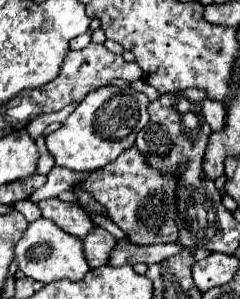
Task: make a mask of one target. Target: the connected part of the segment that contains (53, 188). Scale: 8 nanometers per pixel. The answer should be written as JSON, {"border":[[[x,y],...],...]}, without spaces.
{"border":[[[52,167],[50,173],[48,173],[48,181],[40,189],[36,189],[36,193],[32,193],[32,201],[40,203],[44,199],[58,197],[62,191],[68,191],[72,185],[82,181],[84,175],[88,175],[88,173],[72,173],[68,169]]]}

